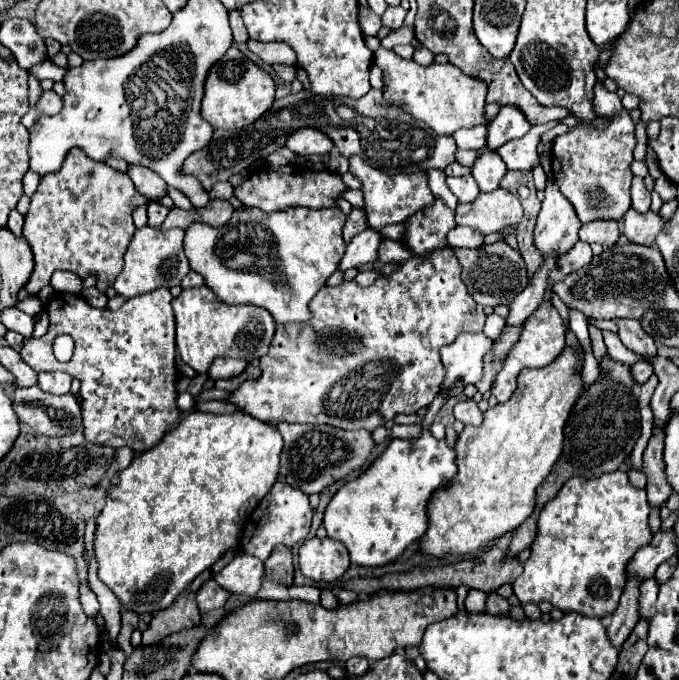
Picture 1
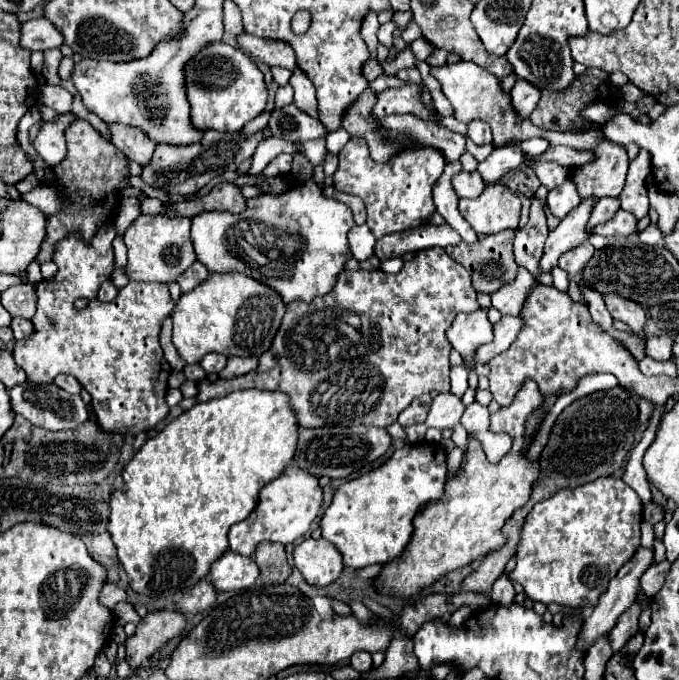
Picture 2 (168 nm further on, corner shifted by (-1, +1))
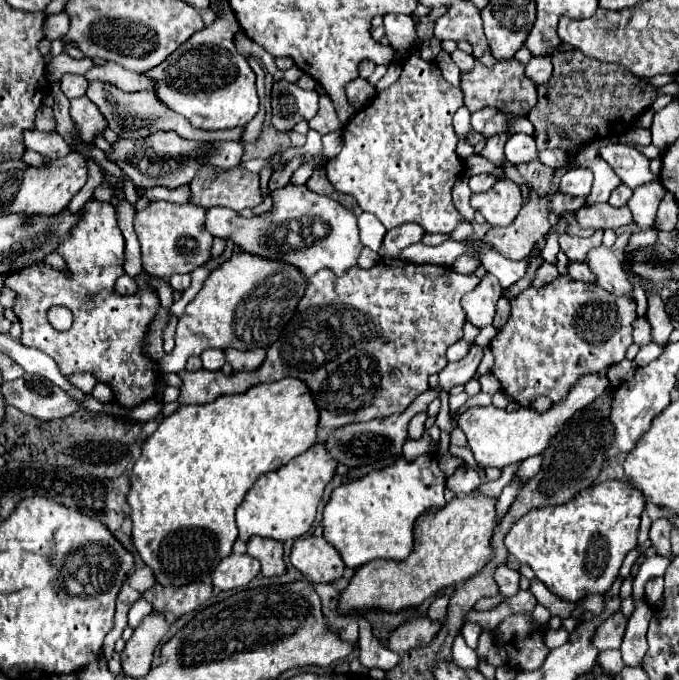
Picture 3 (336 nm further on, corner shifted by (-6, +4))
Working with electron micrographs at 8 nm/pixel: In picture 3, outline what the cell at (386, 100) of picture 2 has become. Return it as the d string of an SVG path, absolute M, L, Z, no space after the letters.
M413 52L401 68L403 72L399 80L387 90L377 92L369 106L359 110L345 124L343 150L335 160L331 158L325 162L325 172L335 190L355 196L359 206L365 212L375 214L387 230L407 222L417 222L427 232L449 234L461 220L451 202L451 188L463 170L463 162L455 152L459 138L453 130L453 114L463 106L463 92L441 76L435 62L421 60L419 52Z

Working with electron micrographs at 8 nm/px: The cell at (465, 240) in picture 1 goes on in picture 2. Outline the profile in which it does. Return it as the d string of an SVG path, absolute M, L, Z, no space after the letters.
M420 225L410 231L400 231L378 239L374 255L384 261L392 257L402 257L410 251L420 251L426 247L446 247L460 241L462 237L450 225Z

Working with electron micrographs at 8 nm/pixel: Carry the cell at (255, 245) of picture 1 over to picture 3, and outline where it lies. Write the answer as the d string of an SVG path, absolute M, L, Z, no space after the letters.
M293 184L273 190L271 200L271 212L263 214L263 238L247 238L251 230L249 220L241 218L235 210L221 206L207 210L205 228L207 232L211 232L213 238L221 238L237 246L239 252L257 254L269 260L283 260L295 266L305 278L311 278L323 268L329 268L335 276L341 276L347 268L357 264L359 252L363 250L357 232L357 216L341 202L319 196L307 186Z

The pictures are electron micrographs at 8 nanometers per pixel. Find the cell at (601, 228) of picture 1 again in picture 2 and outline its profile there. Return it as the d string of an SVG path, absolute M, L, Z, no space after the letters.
M602 197L602 199L596 203L594 211L592 211L592 217L590 217L590 223L588 223L588 233L592 233L592 227L594 227L594 225L598 225L598 223L602 223L602 221L608 221L618 209L620 209L618 199L614 199L614 197Z

